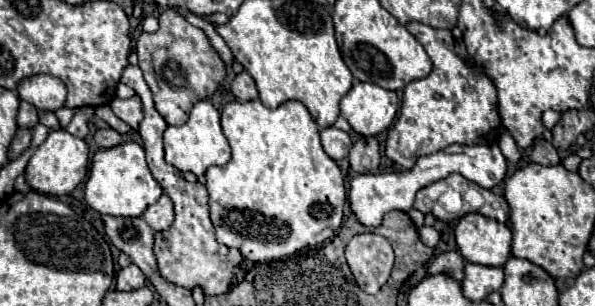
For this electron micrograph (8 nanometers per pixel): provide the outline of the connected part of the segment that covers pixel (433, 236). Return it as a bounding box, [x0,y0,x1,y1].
[419,226,439,246]

